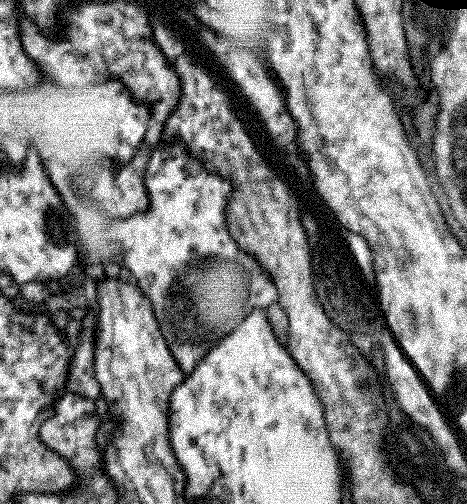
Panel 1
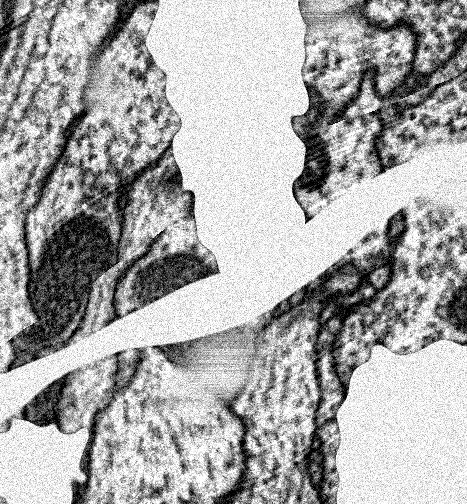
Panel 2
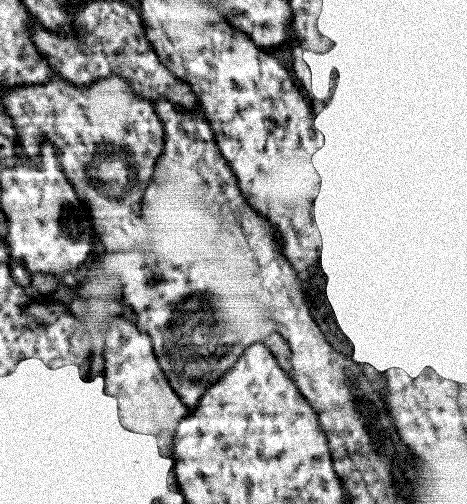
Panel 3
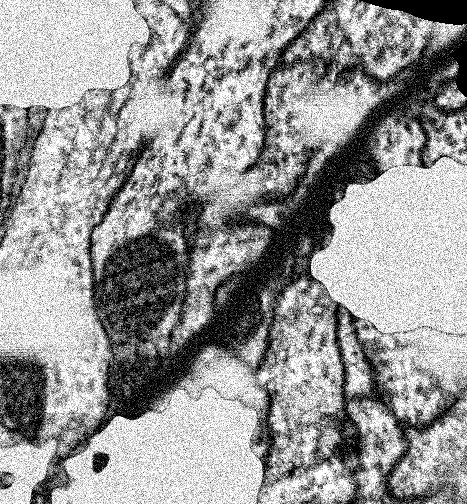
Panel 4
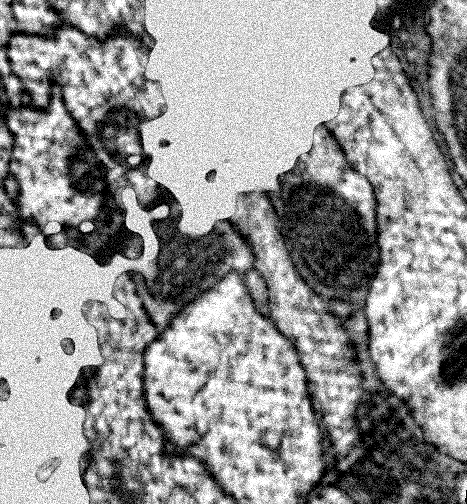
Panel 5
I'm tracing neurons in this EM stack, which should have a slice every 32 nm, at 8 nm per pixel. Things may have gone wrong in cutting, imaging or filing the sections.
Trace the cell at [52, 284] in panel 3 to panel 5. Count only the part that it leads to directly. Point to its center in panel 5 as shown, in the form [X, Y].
[61, 241]

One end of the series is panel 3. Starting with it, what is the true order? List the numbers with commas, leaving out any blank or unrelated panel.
3, 1, 5, 2, 4

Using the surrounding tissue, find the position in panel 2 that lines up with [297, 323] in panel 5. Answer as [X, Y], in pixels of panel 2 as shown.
[93, 395]

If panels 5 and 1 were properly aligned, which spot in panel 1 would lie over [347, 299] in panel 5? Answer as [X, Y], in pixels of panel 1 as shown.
[365, 330]

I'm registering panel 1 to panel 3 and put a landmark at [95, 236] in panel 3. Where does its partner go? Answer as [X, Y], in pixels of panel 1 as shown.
[81, 247]

